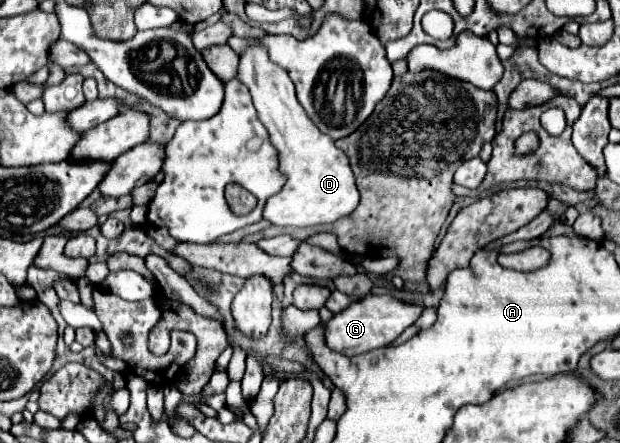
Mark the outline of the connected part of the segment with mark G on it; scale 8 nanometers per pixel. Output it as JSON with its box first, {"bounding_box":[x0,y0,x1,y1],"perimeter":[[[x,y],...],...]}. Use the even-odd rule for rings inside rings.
{"bounding_box":[325,295,421,355],"perimeter":[[[367,295],[363,301],[353,301],[347,309],[339,311],[325,323],[325,343],[333,351],[343,355],[359,355],[379,347],[387,347],[395,337],[399,337],[409,325],[421,315],[421,307],[401,303],[389,295]]]}

